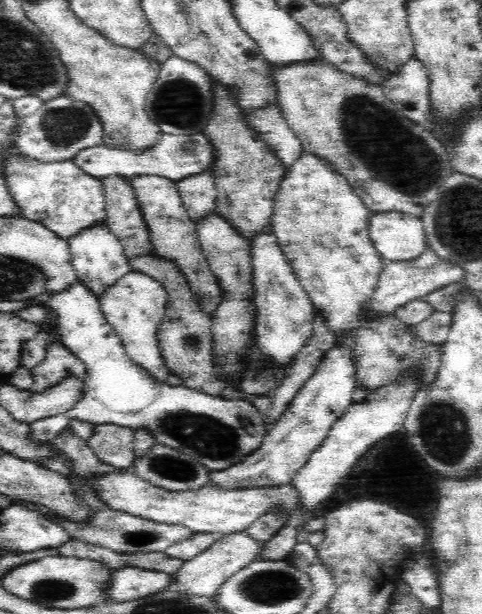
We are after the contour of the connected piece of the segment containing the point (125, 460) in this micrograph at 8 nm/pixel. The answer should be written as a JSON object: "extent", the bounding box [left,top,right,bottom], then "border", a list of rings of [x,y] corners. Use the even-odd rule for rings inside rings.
{"extent":[87,424,136,469],"border":[[[112,424],[93,425],[87,445],[102,459],[119,469],[132,468],[136,455],[135,432]]]}

